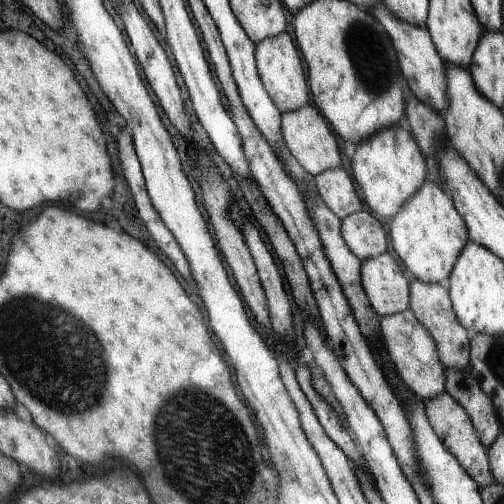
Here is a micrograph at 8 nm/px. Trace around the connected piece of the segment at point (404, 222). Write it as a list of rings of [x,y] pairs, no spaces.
[[[430,179],[390,221],[392,248],[404,261],[413,278],[438,284],[444,278],[450,278],[460,253],[470,240],[470,233],[466,221],[455,207],[454,198],[447,190]]]

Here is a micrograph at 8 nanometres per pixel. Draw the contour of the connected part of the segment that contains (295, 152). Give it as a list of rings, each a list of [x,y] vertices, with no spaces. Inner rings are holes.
[[[311,104],[297,108],[295,111],[285,112],[282,114],[283,139],[292,156],[303,165],[304,170],[313,177],[327,171],[340,167],[342,156],[338,148],[338,140],[332,134],[330,124],[318,114],[318,110]]]

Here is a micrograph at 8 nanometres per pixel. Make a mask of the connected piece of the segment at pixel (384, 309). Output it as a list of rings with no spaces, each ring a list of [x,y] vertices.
[[[388,252],[362,262],[362,283],[380,318],[408,308],[408,286],[411,284]]]

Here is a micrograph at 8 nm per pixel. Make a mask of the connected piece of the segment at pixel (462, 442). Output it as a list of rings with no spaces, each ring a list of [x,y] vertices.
[[[447,390],[442,395],[433,396],[431,399],[426,400],[426,409],[428,420],[431,422],[434,430],[440,436],[445,447],[456,456],[468,474],[480,486],[485,487],[494,483],[495,478],[491,471],[488,448],[484,446],[467,409],[459,401],[454,400],[454,397]]]

